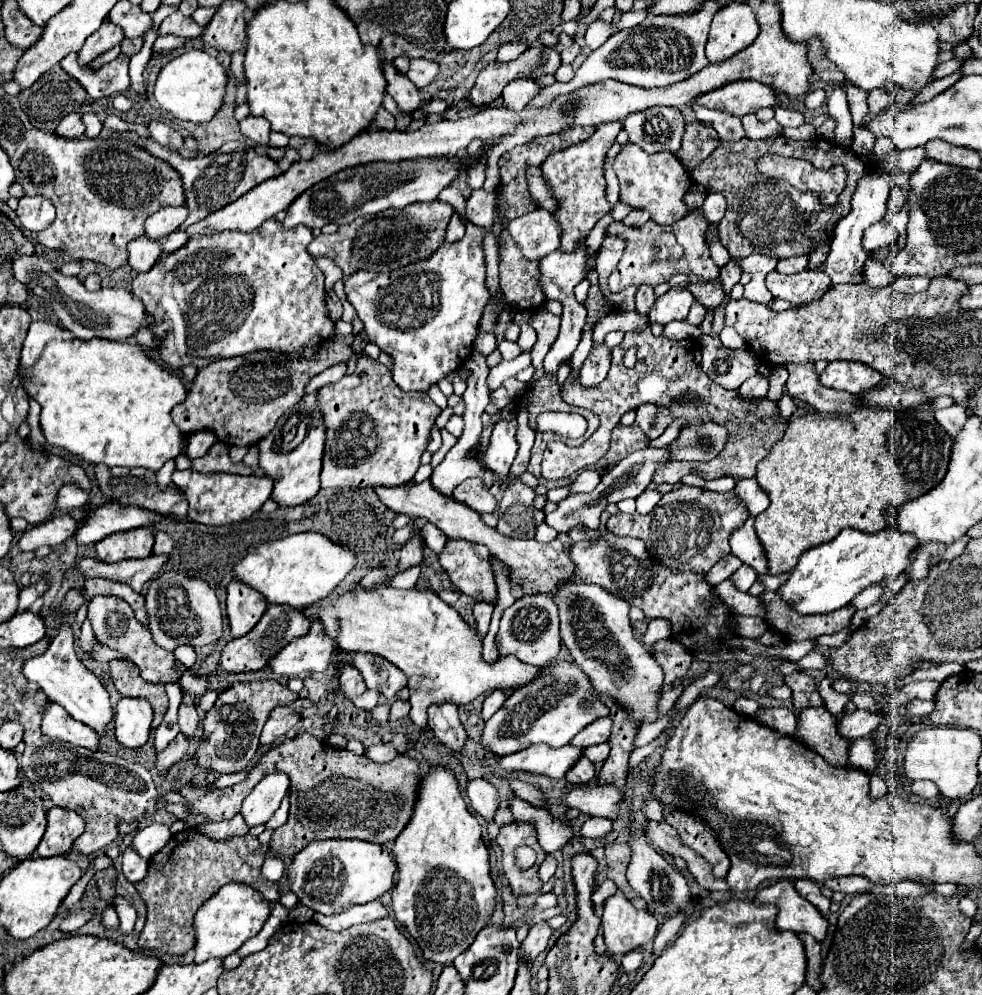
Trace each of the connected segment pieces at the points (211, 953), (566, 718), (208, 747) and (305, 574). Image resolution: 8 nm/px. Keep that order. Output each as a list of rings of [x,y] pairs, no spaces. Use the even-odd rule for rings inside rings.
[[[230,882],[222,886],[196,914],[194,962],[200,964],[210,958],[226,958],[228,954],[236,952],[248,938],[256,936],[262,930],[268,916],[270,916],[270,902],[260,892],[256,892],[252,886],[242,884],[242,882]]]
[[[558,660],[542,666],[532,682],[516,690],[504,702],[504,706],[486,722],[480,744],[498,756],[520,752],[540,742],[560,748],[570,744],[576,732],[608,714],[610,708],[600,700],[590,678],[574,662]]]
[[[264,680],[264,682],[248,682],[248,684],[234,684],[218,694],[214,706],[206,712],[206,718],[202,720],[202,740],[194,754],[196,766],[204,770],[214,770],[222,774],[234,774],[242,772],[250,760],[254,758],[254,752],[258,748],[262,726],[266,724],[270,712],[278,706],[286,706],[298,700],[296,692],[290,692],[284,684],[276,680]]]
[[[302,532],[260,544],[234,568],[234,578],[256,588],[270,604],[306,608],[324,600],[356,566],[356,554],[318,532]]]

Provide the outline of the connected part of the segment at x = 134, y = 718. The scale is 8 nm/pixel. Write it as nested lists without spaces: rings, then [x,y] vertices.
[[[122,698],[114,716],[116,740],[124,748],[140,748],[148,742],[152,730],[152,706],[144,698]]]

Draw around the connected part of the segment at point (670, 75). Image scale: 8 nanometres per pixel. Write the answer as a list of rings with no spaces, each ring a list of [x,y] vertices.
[[[708,4],[704,12],[694,12],[692,16],[650,16],[642,24],[616,32],[610,36],[598,50],[594,50],[582,64],[582,68],[576,70],[576,76],[570,82],[555,82],[544,87],[529,103],[532,108],[539,108],[551,104],[556,98],[564,94],[570,94],[582,86],[604,82],[608,78],[632,84],[632,86],[644,86],[644,88],[656,88],[656,86],[668,86],[674,82],[682,82],[702,70],[708,60],[704,56],[706,38],[710,32],[712,16],[718,12],[716,4]]]

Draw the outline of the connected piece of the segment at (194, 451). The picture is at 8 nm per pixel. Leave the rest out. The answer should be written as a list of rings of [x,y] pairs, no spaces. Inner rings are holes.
[[[208,430],[196,432],[196,434],[188,436],[186,456],[188,456],[190,460],[194,460],[194,458],[198,458],[198,456],[204,456],[204,454],[210,450],[212,444],[216,444],[216,436],[214,436],[212,432],[208,432]]]

